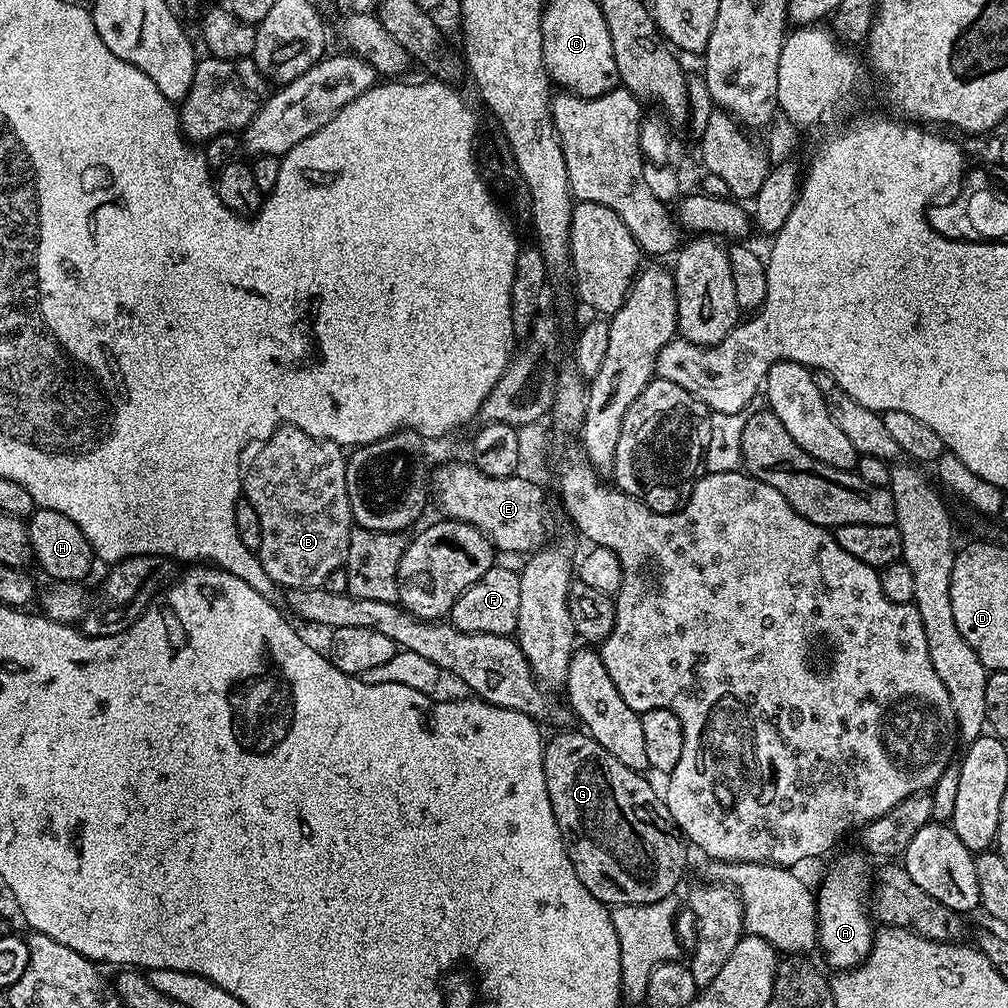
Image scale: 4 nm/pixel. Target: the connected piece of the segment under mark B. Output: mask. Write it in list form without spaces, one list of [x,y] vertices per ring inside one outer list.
[[[295,424],[281,426],[275,434],[259,445],[252,465],[242,472],[243,499],[254,506],[262,522],[262,542],[258,555],[266,574],[284,590],[293,588],[319,588],[333,570],[345,567],[354,527],[352,507],[348,497],[345,449],[332,440],[319,440]]]

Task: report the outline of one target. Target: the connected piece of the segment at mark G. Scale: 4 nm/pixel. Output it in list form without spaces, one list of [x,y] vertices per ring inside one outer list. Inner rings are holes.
[[[568,730],[557,731],[560,733],[544,744],[544,773],[554,822],[558,822],[574,874],[578,874],[582,886],[586,886],[594,898],[609,906],[658,902],[673,895],[684,876],[689,849],[661,793],[652,789],[647,775],[630,770],[630,766],[622,766],[622,762],[618,762],[618,758],[614,758],[614,754],[610,754],[587,731],[564,731]]]

